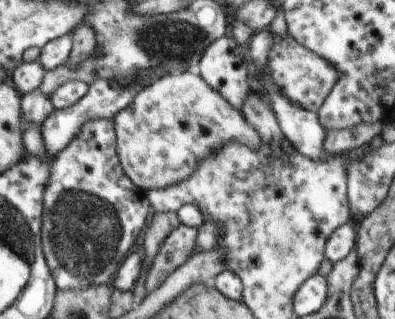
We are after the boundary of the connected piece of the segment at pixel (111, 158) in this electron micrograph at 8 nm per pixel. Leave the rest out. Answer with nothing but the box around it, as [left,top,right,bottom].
[41,120,150,290]

